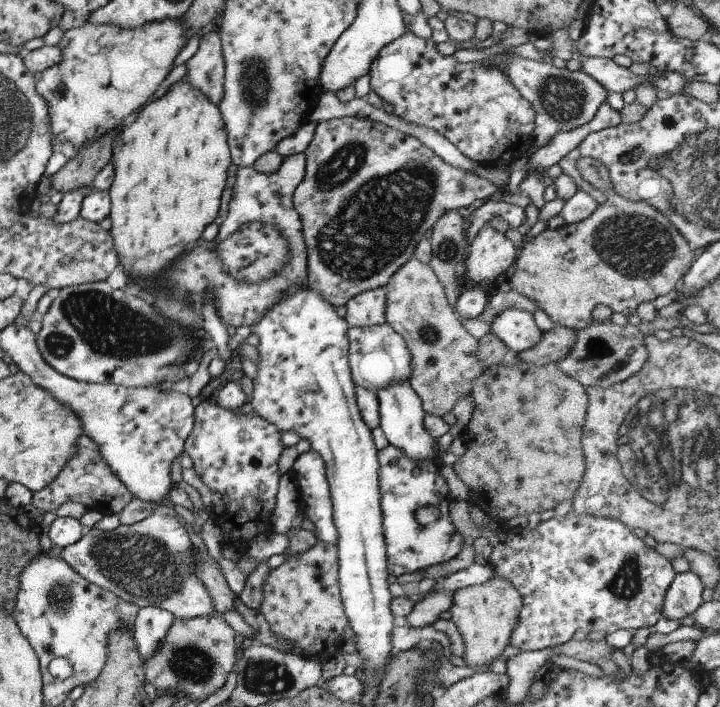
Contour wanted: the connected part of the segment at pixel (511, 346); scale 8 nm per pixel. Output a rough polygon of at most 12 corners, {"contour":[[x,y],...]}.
{"contour":[[505,309],[486,329],[510,355],[530,349],[543,334],[532,312]]}

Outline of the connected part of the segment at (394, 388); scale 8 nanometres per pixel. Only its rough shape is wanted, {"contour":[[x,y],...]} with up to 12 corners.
{"contour":[[408,381],[376,390],[389,445],[413,460],[436,460]]}

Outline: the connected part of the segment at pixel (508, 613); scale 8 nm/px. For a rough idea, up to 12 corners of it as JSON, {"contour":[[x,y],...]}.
{"contour":[[497,574],[451,594],[466,666],[508,645],[521,605]]}

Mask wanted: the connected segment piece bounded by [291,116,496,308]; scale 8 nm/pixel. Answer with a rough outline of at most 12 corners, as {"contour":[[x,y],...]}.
{"contour":[[370,118],[316,123],[291,204],[333,308],[496,185]]}

